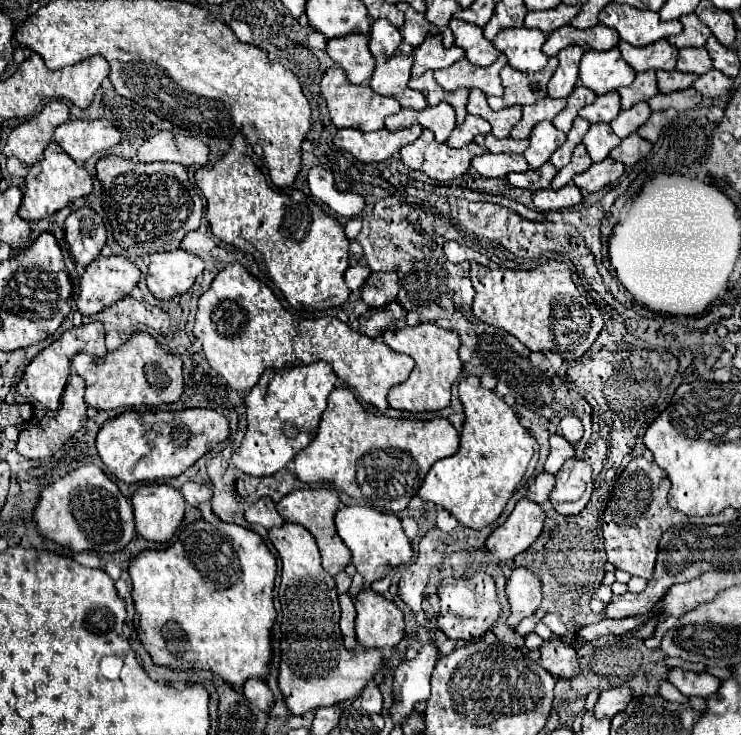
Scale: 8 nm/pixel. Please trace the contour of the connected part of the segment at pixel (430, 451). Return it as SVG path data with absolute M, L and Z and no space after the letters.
M338 386L328 398L328 410L322 416L314 440L294 458L294 468L298 480L302 482L334 482L334 486L344 490L348 496L364 500L368 502L368 506L380 512L400 512L408 506L410 498L418 494L418 488L430 466L440 458L456 454L458 442L460 434L454 430L448 418L391 418L384 414L368 412L356 400L350 388Z

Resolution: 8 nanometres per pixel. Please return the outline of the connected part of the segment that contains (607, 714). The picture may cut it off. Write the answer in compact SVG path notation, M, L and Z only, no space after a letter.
M628 686L600 692L598 702L594 706L594 716L596 718L614 718L618 712L624 710L624 706L630 702L630 698L632 698L632 690Z

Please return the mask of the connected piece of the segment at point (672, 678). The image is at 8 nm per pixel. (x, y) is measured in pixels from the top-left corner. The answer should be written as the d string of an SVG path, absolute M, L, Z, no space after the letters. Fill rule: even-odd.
M672 668L668 672L668 682L676 686L684 696L702 696L702 698L712 696L720 686L720 680L706 672L698 674L682 668Z

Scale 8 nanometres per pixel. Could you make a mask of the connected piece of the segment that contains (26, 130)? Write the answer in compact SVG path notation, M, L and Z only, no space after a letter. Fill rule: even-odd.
M52 100L48 102L40 114L32 116L30 120L18 124L4 146L4 156L16 156L26 164L36 164L42 160L44 148L54 136L56 126L70 120L70 110L66 104Z

